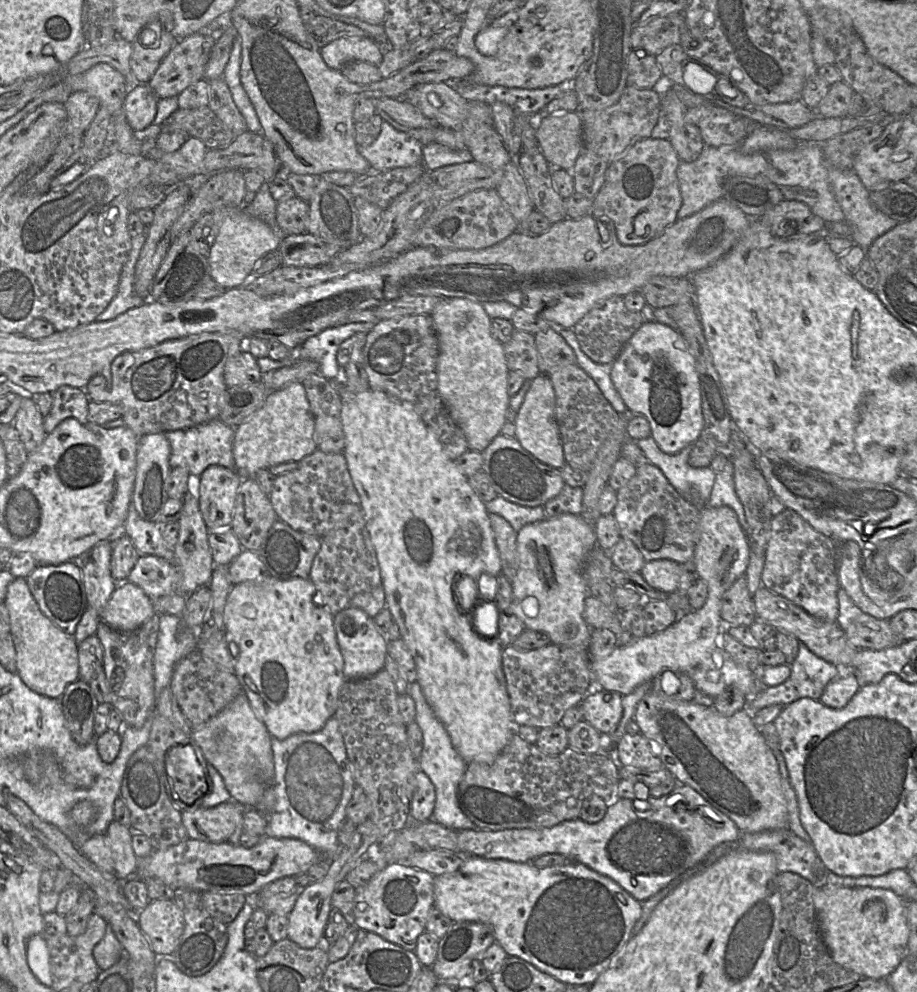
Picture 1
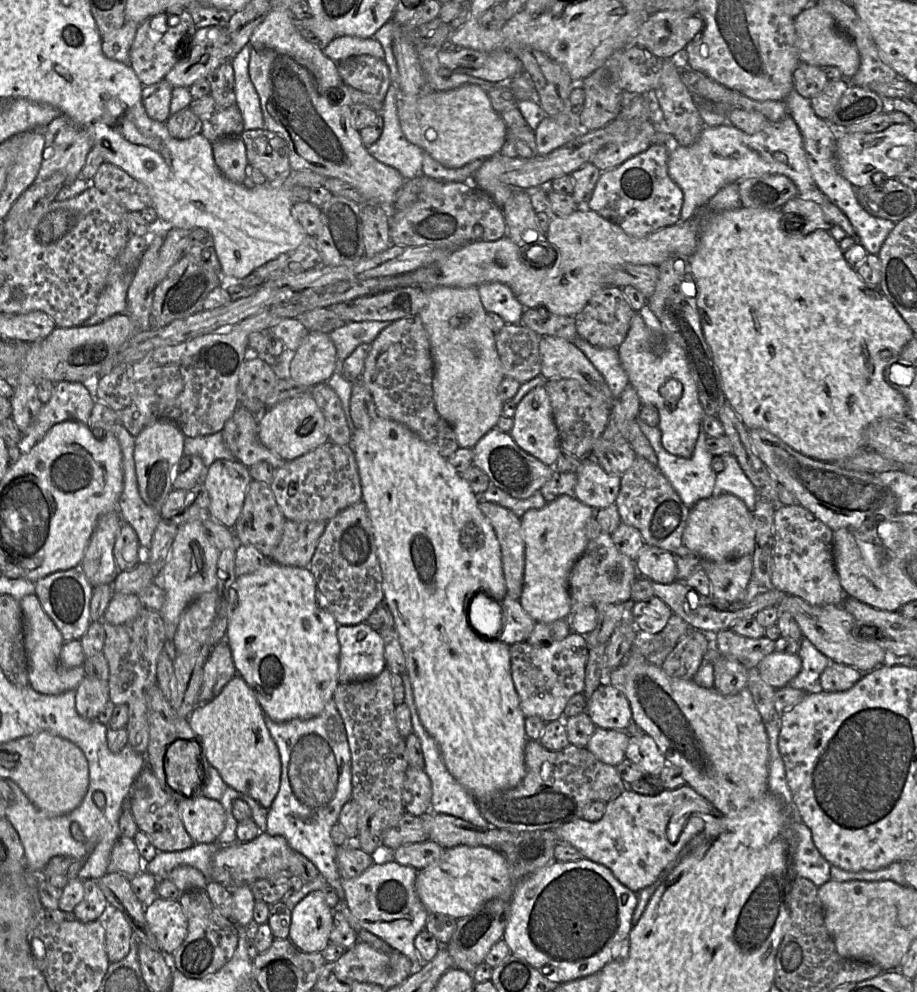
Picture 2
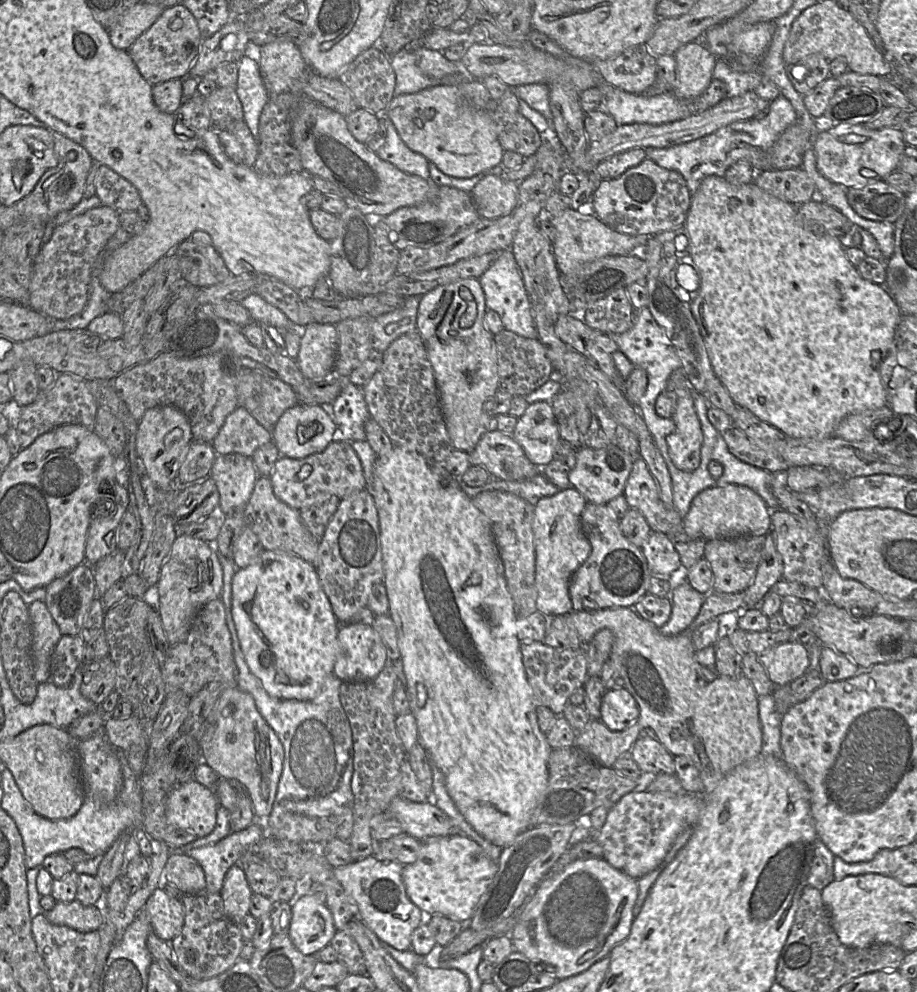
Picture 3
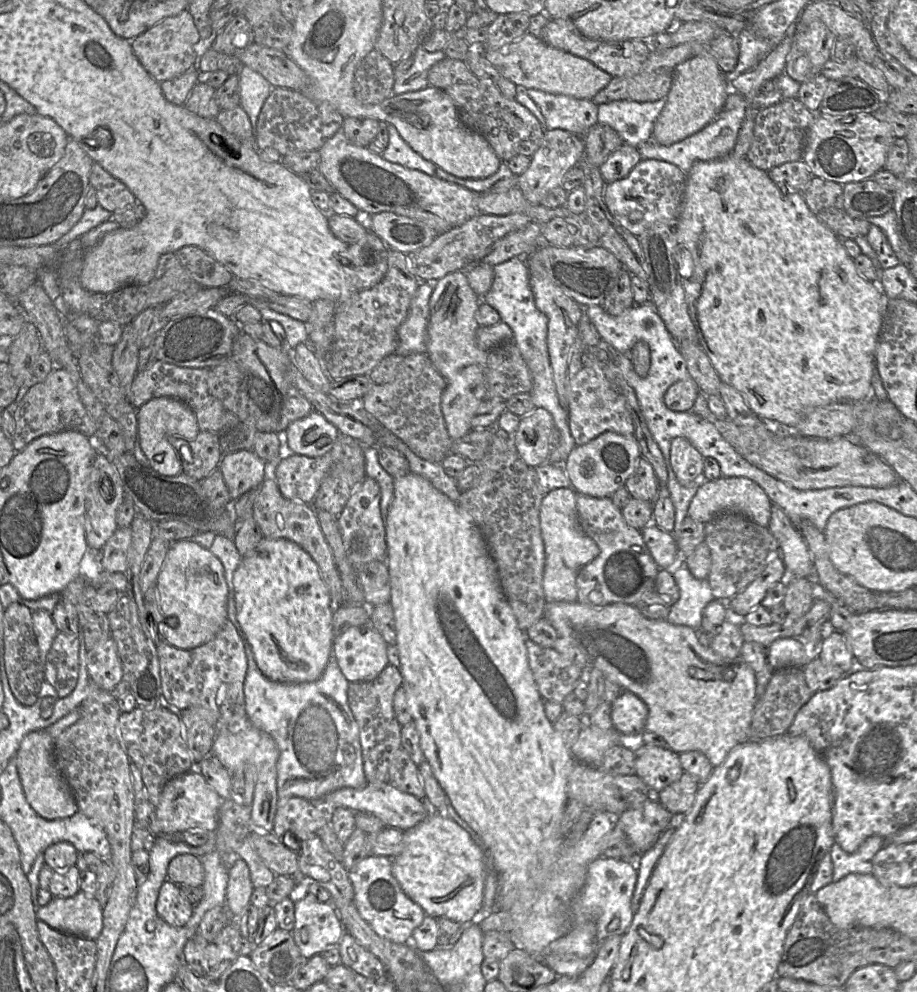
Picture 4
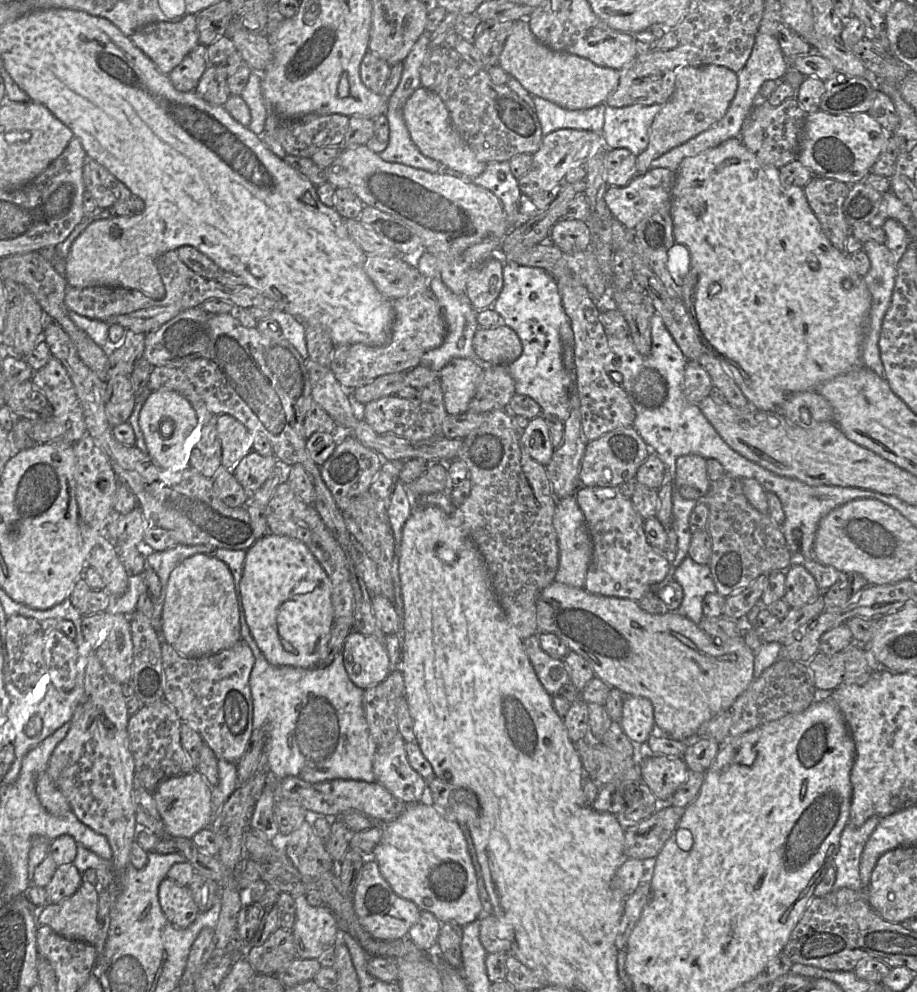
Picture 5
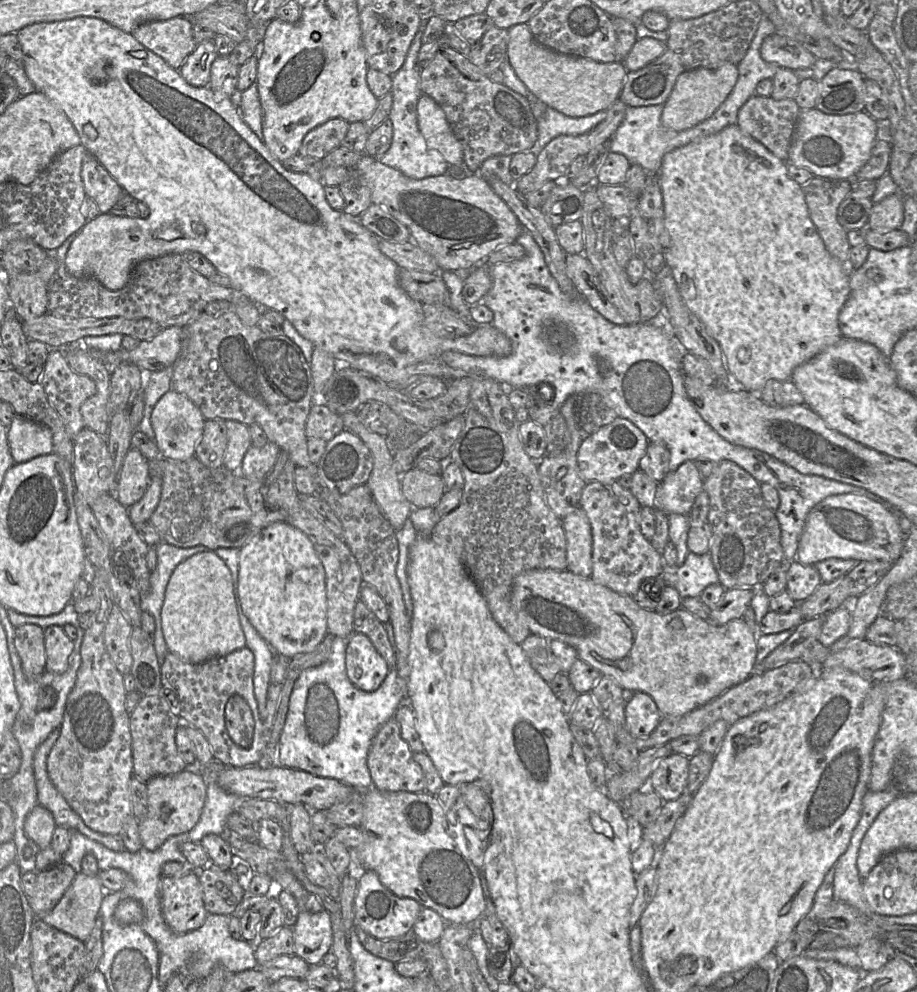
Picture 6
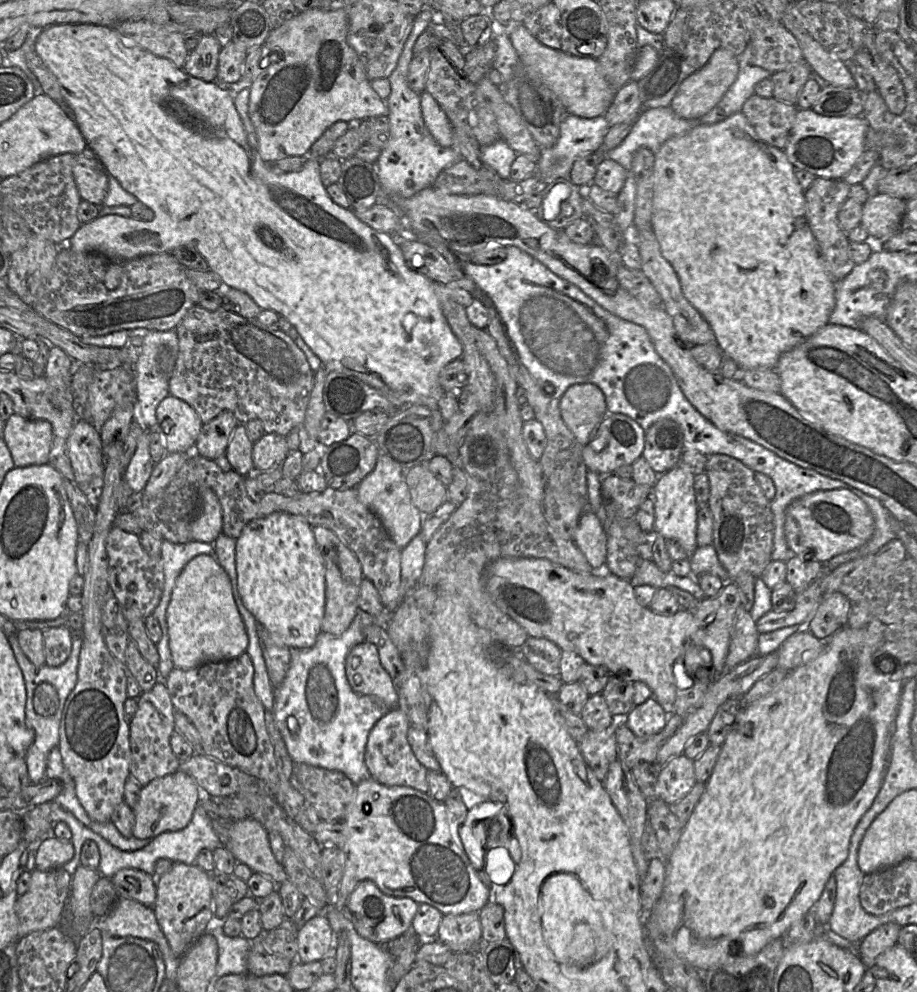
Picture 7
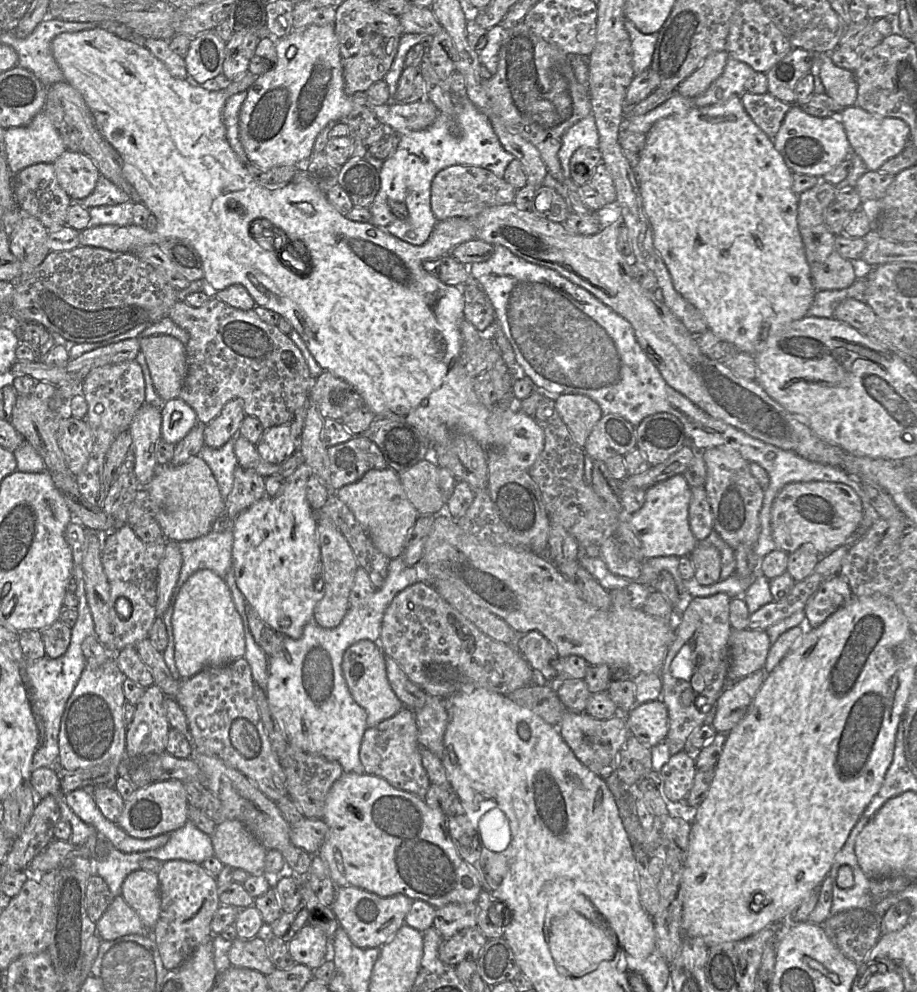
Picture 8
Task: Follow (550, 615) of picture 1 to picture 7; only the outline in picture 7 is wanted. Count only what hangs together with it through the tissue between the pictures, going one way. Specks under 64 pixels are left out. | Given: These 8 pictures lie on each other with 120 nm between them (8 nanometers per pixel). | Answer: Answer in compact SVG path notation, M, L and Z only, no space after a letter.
M592 511L584 512L578 522L573 542L577 545L579 550L583 553L593 570L603 571L606 563L607 555L607 537L605 531L599 521L598 517Z

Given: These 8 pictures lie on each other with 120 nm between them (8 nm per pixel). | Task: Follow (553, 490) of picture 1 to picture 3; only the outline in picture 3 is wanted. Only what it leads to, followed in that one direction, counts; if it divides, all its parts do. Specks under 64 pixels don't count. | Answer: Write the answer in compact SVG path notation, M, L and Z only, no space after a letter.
M491 428L469 453L471 465L483 466L492 477L504 481L524 481L539 473L511 435Z

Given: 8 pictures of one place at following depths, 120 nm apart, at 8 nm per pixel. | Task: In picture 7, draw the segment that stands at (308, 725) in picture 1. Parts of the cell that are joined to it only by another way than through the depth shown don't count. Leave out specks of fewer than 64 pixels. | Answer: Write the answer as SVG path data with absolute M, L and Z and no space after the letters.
M274 512L254 519L236 540L238 591L246 609L282 644L290 649L312 647L322 632L325 614L325 565L317 546L313 527L301 516Z

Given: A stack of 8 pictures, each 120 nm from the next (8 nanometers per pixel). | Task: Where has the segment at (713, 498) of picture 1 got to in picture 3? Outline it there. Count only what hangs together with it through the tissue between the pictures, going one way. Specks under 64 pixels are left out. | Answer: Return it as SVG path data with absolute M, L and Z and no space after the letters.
M721 433L718 434L711 459L719 461L723 467L722 475L715 485L747 486L763 498L770 510L778 509L778 501L772 491L772 479L775 475L736 458L730 453Z

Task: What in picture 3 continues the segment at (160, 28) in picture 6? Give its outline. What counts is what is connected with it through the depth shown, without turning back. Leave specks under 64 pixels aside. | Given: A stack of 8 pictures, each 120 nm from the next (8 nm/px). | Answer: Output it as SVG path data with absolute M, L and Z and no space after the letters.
M180 3L165 7L158 19L134 41L127 52L140 75L149 84L155 85L170 79L184 79L197 57L202 40L196 19Z

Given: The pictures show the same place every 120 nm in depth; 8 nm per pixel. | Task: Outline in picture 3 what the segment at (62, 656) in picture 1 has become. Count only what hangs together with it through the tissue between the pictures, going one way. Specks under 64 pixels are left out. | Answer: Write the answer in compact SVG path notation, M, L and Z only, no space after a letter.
M44 601L28 605L32 629L34 677L38 684L50 680L51 655L62 634Z

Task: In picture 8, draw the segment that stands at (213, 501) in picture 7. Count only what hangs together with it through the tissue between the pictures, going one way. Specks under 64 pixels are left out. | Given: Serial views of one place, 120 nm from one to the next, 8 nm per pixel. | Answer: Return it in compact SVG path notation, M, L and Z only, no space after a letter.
M198 455L180 465L157 465L153 478L142 487L148 490L154 501L154 519L167 541L189 541L208 534L225 510L225 502L213 473Z

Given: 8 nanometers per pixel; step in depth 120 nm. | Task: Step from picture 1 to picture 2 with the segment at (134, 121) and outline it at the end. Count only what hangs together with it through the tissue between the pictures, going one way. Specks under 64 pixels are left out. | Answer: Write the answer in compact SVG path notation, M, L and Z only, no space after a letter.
M164 79L142 87L142 104L150 119L159 122L168 119L172 89L173 87Z

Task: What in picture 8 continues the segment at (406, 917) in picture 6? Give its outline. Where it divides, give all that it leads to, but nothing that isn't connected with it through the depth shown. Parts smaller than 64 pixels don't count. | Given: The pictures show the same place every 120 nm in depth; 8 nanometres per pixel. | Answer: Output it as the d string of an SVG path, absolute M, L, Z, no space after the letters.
M355 886L339 887L331 908L352 943L360 948L382 947L405 924L413 900L403 894L380 897Z

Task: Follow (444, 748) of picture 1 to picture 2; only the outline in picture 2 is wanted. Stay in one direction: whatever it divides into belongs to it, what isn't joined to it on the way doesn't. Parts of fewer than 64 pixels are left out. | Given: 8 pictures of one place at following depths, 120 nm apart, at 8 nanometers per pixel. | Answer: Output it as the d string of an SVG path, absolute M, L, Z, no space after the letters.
M408 674L402 676L402 682L404 686L404 703L410 710L413 733L419 738L422 746L425 761L424 771L432 784L432 812L435 814L454 816L480 829L489 829L490 827L493 827L481 815L475 798L450 774L444 764L437 743L423 727L415 706L412 685Z

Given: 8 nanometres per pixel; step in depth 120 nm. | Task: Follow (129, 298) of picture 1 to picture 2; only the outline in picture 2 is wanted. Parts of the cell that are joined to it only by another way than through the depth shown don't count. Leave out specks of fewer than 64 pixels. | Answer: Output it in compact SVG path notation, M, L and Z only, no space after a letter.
M130 234L124 250L109 272L106 285L99 296L95 313L82 325L99 324L115 314L126 311L128 288L148 241L148 236Z

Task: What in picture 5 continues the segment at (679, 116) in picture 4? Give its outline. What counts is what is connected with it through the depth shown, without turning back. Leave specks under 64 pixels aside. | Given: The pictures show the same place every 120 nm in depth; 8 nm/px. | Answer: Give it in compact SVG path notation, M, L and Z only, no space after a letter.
M711 64L680 68L676 74L672 96L662 105L650 126L647 148L636 156L637 175L645 174L655 158L707 130L719 121L734 98L737 85L737 72L725 66Z

